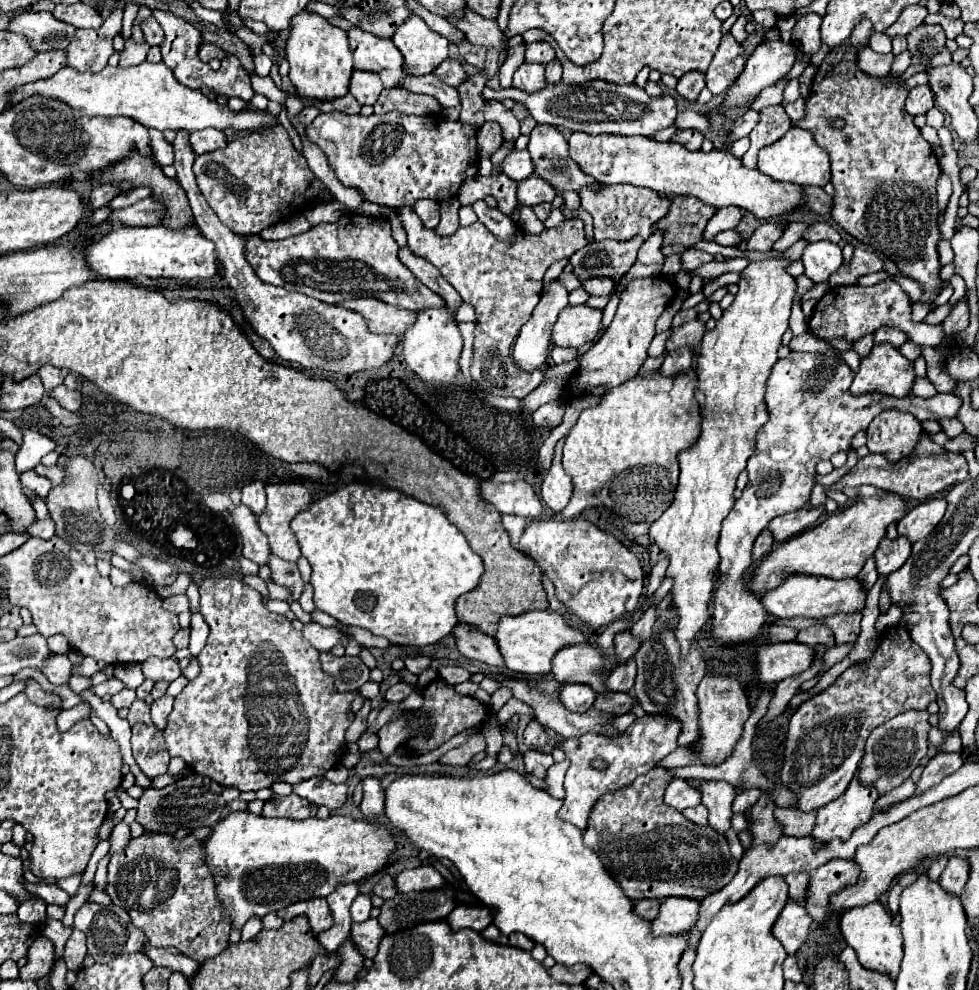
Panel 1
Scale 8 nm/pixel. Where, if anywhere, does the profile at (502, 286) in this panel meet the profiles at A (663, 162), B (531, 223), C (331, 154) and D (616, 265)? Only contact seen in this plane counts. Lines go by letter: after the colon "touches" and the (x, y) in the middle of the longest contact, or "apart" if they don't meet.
A: apart
B: touches (530, 232)
C: touches (403, 205)
D: touches (578, 250)

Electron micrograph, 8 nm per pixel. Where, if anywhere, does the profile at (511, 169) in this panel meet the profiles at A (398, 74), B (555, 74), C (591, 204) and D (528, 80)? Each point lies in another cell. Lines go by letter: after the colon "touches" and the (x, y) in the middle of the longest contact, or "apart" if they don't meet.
A: apart
B: apart
C: apart
D: apart

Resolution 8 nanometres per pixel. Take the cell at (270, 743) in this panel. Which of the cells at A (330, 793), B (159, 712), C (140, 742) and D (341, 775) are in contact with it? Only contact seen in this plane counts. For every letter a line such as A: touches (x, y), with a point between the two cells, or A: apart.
A: touches (308, 778)
B: touches (169, 714)
C: touches (165, 745)
D: touches (331, 767)

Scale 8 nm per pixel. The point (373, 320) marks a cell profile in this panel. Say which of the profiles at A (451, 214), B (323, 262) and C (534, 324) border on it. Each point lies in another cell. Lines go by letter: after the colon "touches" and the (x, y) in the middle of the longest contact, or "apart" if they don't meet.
A: apart
B: touches (380, 300)
C: apart

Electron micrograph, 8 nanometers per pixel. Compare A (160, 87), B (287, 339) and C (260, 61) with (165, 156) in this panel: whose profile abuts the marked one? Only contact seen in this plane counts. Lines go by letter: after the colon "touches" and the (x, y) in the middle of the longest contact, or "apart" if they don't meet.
A: touches (156, 128)
B: touches (173, 152)
C: apart

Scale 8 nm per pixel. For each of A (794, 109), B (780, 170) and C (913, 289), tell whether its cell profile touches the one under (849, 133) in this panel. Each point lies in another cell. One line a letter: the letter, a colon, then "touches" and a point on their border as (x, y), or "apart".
A: touches (804, 112)
B: touches (819, 146)
C: touches (917, 284)

